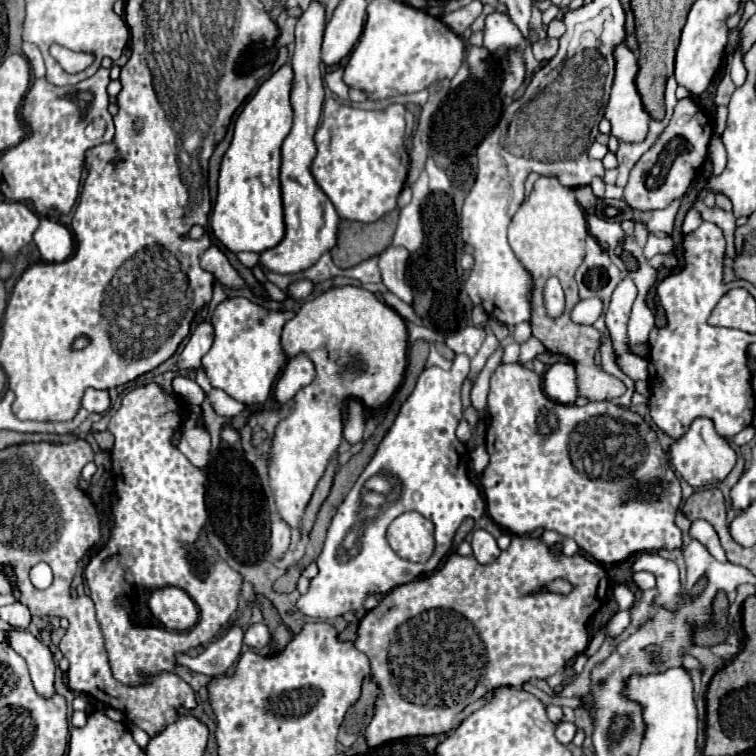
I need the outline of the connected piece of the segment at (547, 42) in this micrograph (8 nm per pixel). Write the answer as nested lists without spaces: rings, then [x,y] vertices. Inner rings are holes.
[[[544,38],[544,40],[536,40],[532,44],[532,52],[536,56],[538,62],[548,62],[552,56],[556,56],[558,52],[558,40],[556,38]]]

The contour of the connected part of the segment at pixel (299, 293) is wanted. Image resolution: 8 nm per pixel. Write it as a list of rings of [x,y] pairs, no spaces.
[[[298,280],[298,282],[294,282],[294,284],[290,284],[290,296],[294,296],[294,298],[300,298],[300,300],[306,300],[310,294],[312,294],[312,290],[314,290],[314,284],[310,282],[310,280]]]

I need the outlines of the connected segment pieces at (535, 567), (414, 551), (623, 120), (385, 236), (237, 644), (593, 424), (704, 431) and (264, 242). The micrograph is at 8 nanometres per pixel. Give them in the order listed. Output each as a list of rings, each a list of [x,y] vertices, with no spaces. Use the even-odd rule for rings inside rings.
[[[514,536],[510,548],[504,550],[492,564],[480,564],[474,556],[460,556],[454,552],[432,576],[396,586],[376,608],[362,616],[358,636],[354,640],[354,646],[370,658],[370,676],[380,688],[374,716],[364,732],[368,748],[408,736],[450,732],[456,726],[456,716],[468,704],[480,700],[494,688],[522,688],[522,684],[530,680],[556,674],[570,658],[586,650],[586,622],[590,614],[602,606],[606,590],[608,576],[598,562],[590,562],[580,554],[556,556],[546,544],[528,536]],[[556,578],[566,578],[574,584],[574,590],[568,596],[528,594],[530,590]]]
[[[406,512],[398,516],[388,528],[388,542],[392,550],[412,562],[424,562],[432,556],[434,528],[430,520],[416,512]]]
[[[620,44],[620,48],[616,48],[616,76],[614,76],[614,84],[612,84],[612,92],[610,92],[610,100],[608,100],[608,108],[606,108],[606,118],[612,124],[610,134],[626,144],[642,142],[648,134],[648,122],[650,122],[650,116],[648,116],[648,112],[644,112],[642,100],[634,86],[636,74],[638,74],[636,56],[628,50],[626,44]]]
[[[392,210],[374,224],[342,220],[338,232],[338,244],[334,250],[330,250],[334,264],[338,268],[352,268],[362,260],[382,254],[392,244],[392,236],[396,230],[396,216],[398,210]]]
[[[232,626],[222,638],[216,638],[208,644],[208,648],[194,656],[188,654],[180,654],[178,662],[194,672],[206,674],[206,676],[220,676],[224,672],[228,672],[240,658],[240,648],[242,648],[242,628],[240,626]]]
[[[502,364],[496,368],[490,380],[488,408],[492,418],[486,434],[490,462],[480,482],[486,494],[488,514],[504,530],[514,534],[536,528],[554,530],[572,538],[580,550],[602,564],[624,562],[644,550],[682,548],[682,532],[674,524],[682,504],[680,482],[670,468],[656,432],[646,426],[640,414],[620,406],[612,408],[610,402],[588,402],[586,406],[558,404],[544,394],[542,378],[520,364]],[[538,426],[554,432],[542,436]],[[574,464],[582,464],[582,472],[578,472]]]
[[[696,418],[688,426],[688,430],[678,440],[672,442],[668,454],[672,458],[672,466],[676,468],[676,472],[694,488],[710,488],[722,482],[736,464],[736,452],[722,436],[716,434],[714,424],[704,418]]]
[[[286,64],[258,88],[254,98],[244,104],[232,144],[224,154],[210,226],[214,236],[232,252],[260,254],[274,248],[286,234],[280,194],[280,148],[292,128],[290,84],[292,68]]]

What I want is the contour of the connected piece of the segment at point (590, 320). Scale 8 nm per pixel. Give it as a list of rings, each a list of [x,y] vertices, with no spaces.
[[[588,298],[588,300],[580,300],[574,306],[572,312],[572,320],[576,320],[578,324],[594,324],[602,314],[602,300],[600,298]]]

